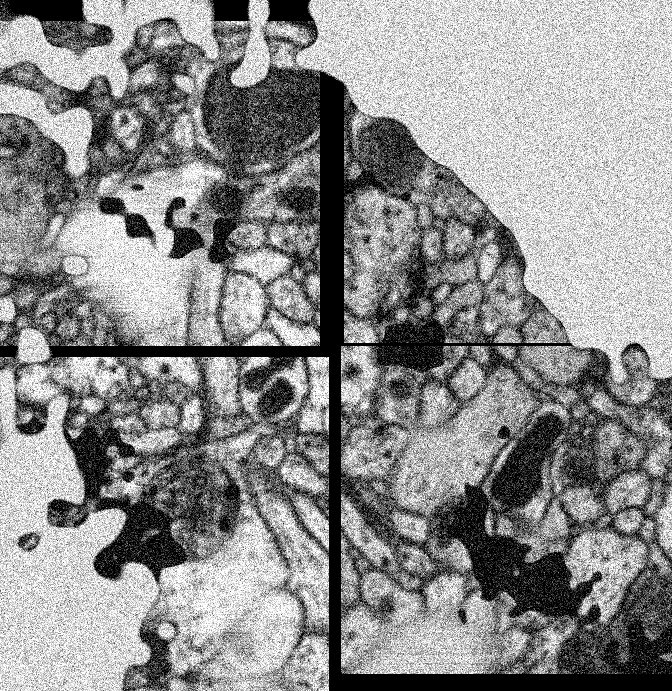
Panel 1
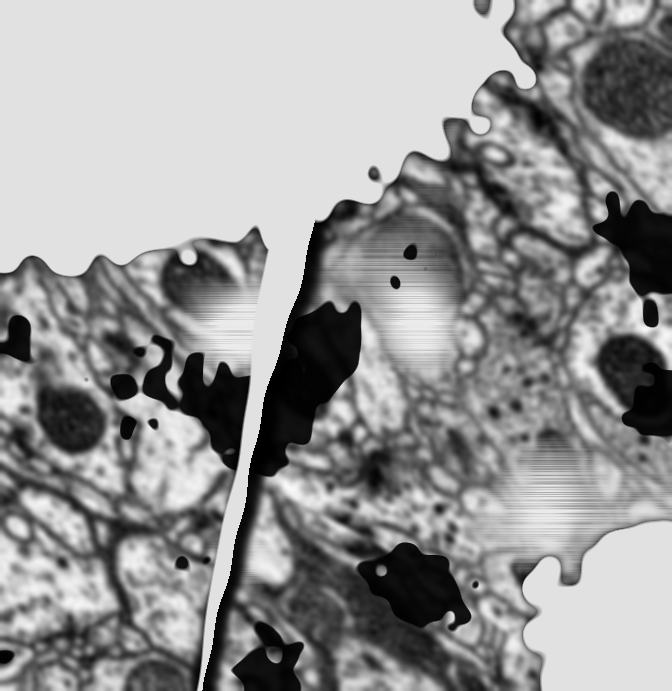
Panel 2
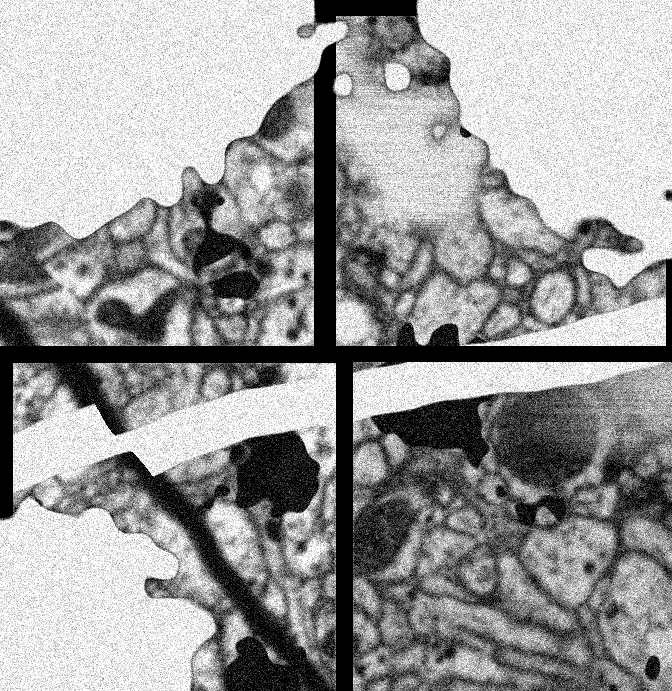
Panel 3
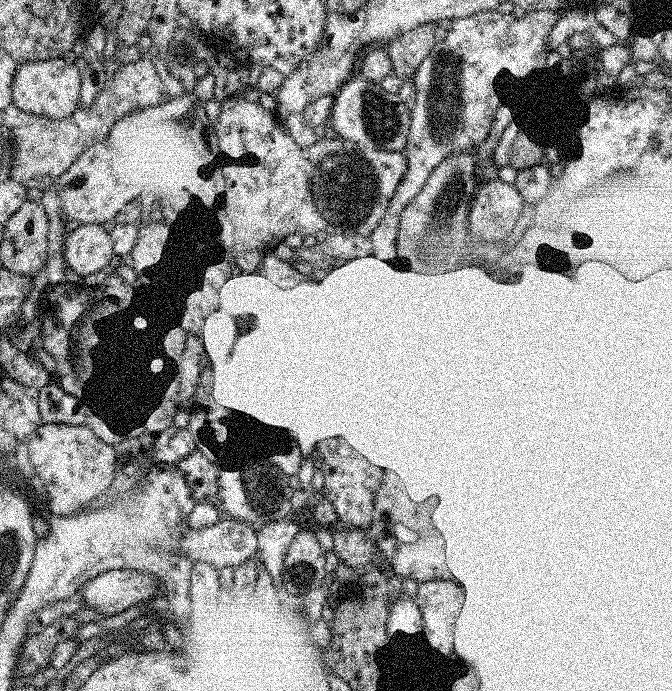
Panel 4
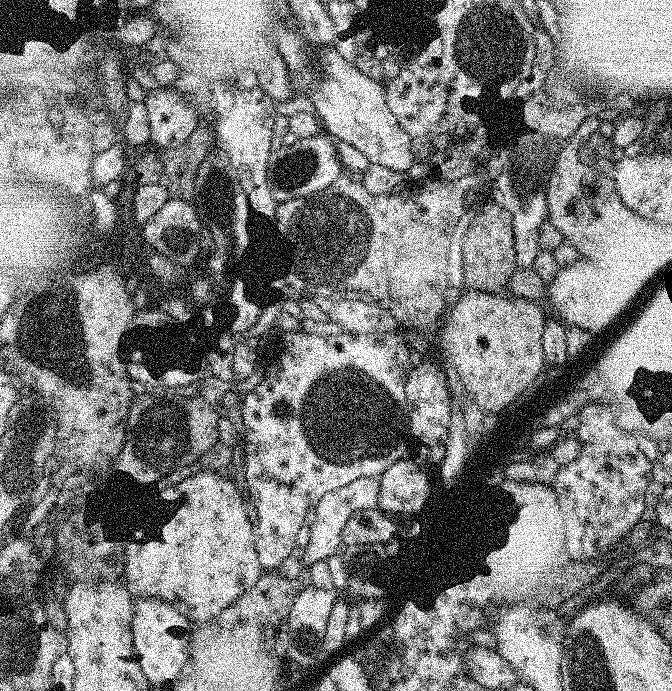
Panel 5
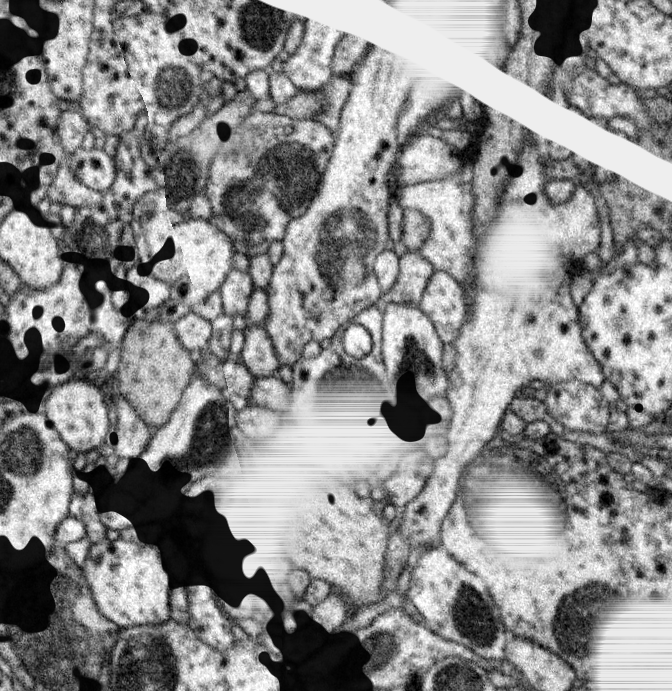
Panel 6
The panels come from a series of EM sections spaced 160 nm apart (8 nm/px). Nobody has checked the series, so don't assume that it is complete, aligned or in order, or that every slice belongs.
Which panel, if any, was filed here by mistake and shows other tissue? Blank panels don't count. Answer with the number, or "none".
2

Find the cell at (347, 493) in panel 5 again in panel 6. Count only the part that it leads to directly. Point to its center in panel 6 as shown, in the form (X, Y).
(258, 425)

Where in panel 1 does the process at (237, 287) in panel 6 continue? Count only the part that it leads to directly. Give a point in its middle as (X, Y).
(458, 238)

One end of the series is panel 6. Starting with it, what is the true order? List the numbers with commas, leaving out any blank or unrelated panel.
6, 1, 3, 4, 5

